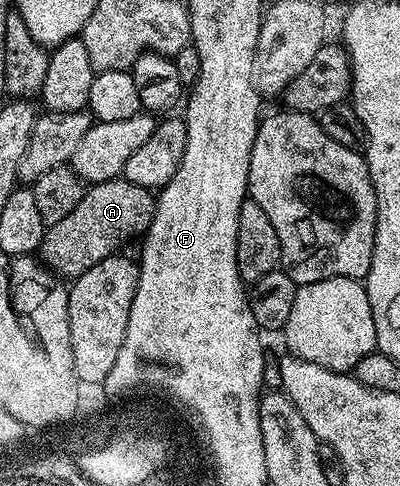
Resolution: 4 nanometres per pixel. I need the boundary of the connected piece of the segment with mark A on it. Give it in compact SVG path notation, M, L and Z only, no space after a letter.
M124 178L89 185L83 191L80 206L61 222L49 225L42 235L41 263L63 281L77 280L84 270L96 266L96 262L115 255L121 244L145 236L154 217L155 203L156 196L151 189L132 186Z

